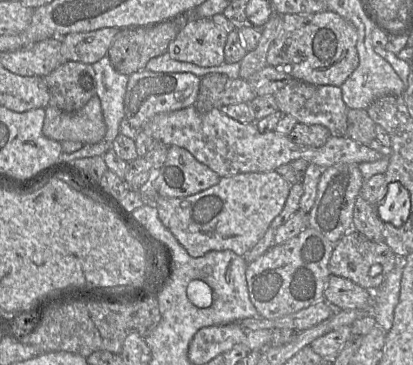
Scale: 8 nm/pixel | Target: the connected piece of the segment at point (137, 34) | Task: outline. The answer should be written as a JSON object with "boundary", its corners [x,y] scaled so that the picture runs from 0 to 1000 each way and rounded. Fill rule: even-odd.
{"boundary":[[[470,33],[375,68],[293,79],[259,148],[271,181],[310,208],[351,189],[361,164],[404,145],[409,121],[465,47]]]}

